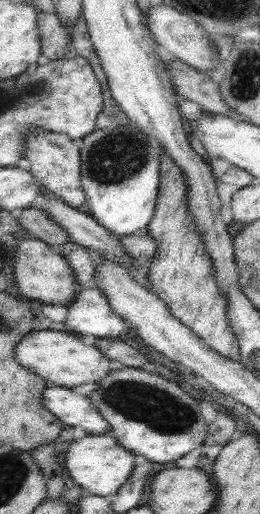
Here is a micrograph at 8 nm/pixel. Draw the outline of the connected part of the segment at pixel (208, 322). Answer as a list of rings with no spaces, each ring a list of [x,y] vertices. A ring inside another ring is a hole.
[[[158,154],[158,194],[154,214],[147,224],[146,233],[156,243],[156,253],[146,272],[144,287],[161,299],[174,318],[190,328],[196,338],[220,356],[240,361],[237,342],[226,318],[226,298],[218,290],[213,262],[204,248],[201,234],[189,213],[189,193],[186,178],[168,154]]]

